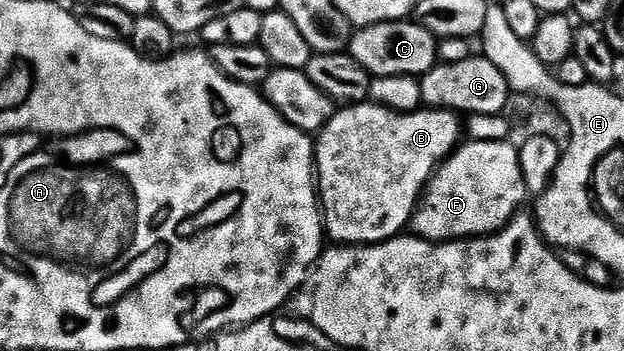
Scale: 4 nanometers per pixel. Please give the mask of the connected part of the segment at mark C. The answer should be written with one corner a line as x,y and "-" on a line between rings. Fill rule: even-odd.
415,20
361,26
348,40
346,52
372,78
382,76
423,76
437,65
438,39

